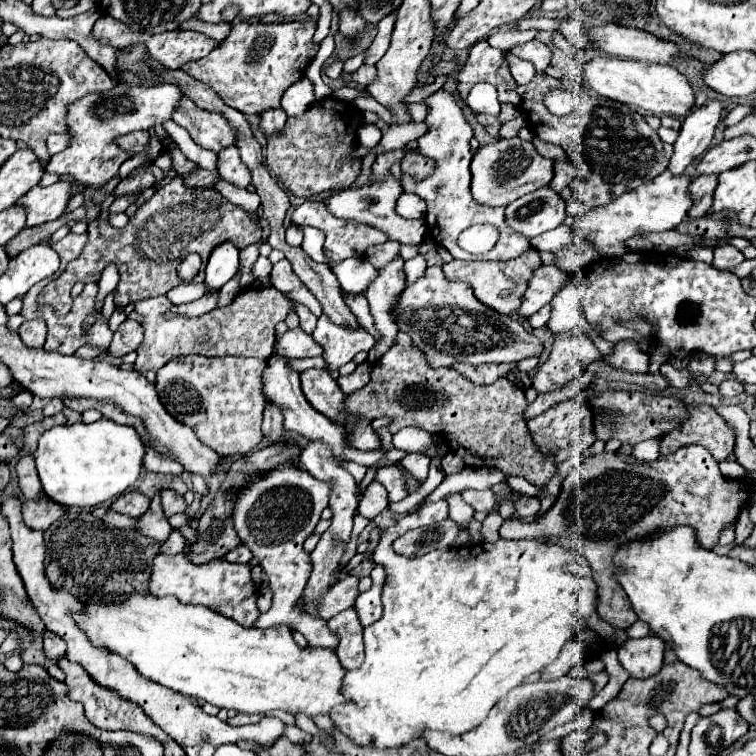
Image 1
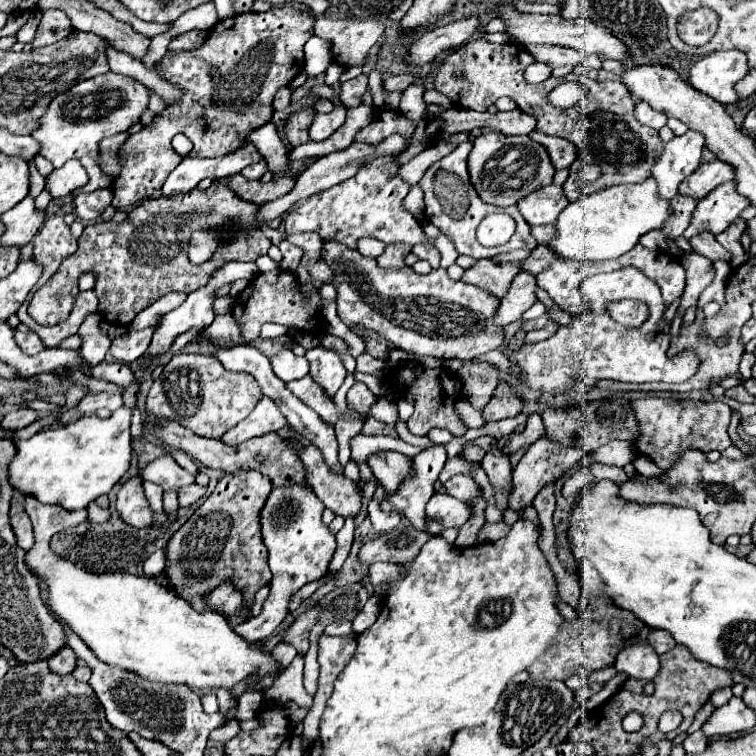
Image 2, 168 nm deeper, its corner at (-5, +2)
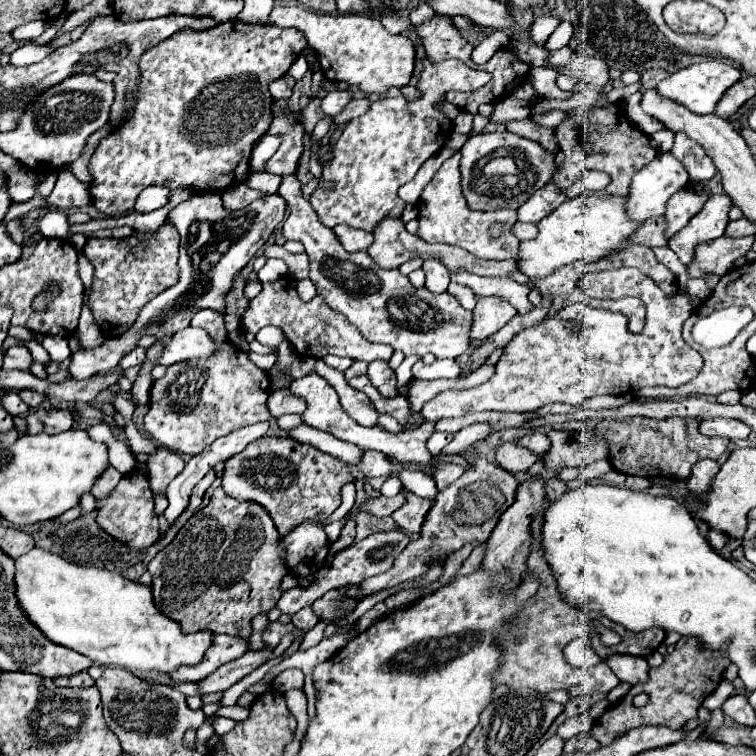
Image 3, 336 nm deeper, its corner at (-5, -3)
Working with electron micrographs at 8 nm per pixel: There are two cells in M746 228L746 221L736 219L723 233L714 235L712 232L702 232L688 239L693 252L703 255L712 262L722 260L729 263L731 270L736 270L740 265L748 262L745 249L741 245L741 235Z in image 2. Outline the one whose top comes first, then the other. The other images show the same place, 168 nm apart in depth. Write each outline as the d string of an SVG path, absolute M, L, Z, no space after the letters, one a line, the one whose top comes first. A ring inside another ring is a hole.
M740 218L736 219L735 223L732 223L731 227L728 227L726 231L717 235L719 244L730 253L731 258L728 263L731 266L731 270L736 270L740 265L748 262L748 253L745 253L746 251L741 245L741 235L745 228L746 221Z
M702 232L702 234L688 239L688 242L693 247L693 252L703 255L707 260L712 262L716 260L730 262L730 253L719 244L717 236L712 234L712 232Z

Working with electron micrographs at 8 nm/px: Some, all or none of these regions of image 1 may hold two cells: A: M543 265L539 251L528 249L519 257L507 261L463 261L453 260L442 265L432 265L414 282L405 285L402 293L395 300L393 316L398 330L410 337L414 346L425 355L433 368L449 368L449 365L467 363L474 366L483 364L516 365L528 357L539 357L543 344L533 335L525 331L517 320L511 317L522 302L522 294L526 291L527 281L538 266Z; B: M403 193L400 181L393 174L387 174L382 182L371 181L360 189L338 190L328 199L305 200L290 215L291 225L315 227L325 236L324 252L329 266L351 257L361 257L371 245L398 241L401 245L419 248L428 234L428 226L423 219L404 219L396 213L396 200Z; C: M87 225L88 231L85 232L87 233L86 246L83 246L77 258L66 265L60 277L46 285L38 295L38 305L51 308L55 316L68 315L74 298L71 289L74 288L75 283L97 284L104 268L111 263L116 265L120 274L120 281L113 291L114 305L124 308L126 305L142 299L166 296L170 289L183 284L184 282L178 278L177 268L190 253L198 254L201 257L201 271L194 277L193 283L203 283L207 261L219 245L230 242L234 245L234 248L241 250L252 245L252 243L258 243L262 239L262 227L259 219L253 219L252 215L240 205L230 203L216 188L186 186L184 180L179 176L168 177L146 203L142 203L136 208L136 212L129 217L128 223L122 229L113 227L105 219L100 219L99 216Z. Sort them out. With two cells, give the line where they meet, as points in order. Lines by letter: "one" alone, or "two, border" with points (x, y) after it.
A: two, border (442, 265), (442, 271), (448, 278), (466, 282), (480, 301), (501, 314), (510, 316)
B: two, border (325, 201), (324, 205), (335, 216), (366, 222), (380, 229), (389, 239)
C: one

